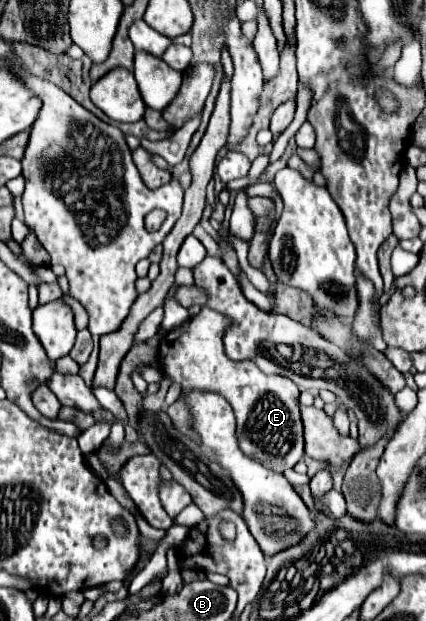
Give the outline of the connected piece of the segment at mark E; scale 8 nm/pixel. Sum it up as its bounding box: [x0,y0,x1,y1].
[158,307,304,473]

